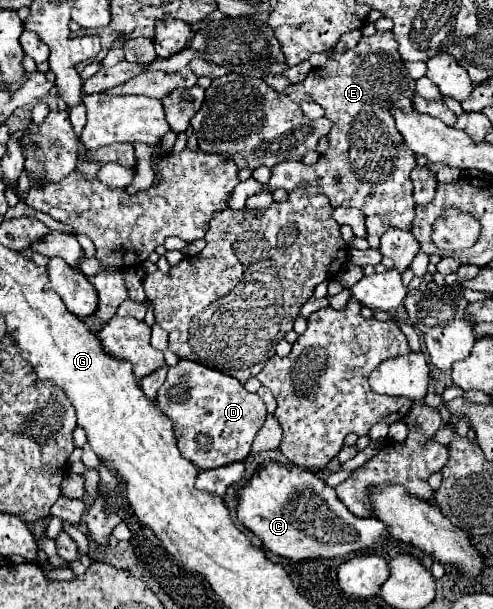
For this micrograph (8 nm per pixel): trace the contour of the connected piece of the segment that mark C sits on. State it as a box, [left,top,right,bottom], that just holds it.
[238,464,390,560]

